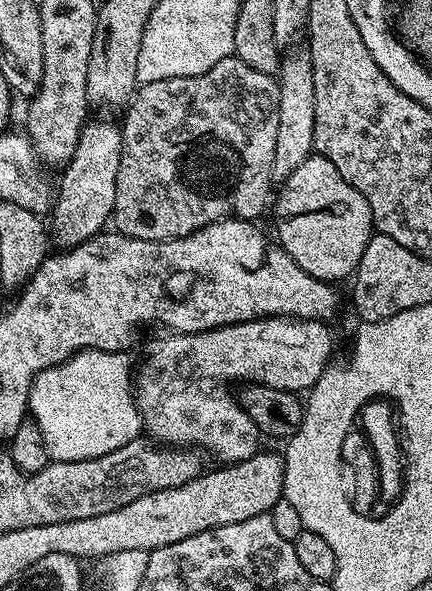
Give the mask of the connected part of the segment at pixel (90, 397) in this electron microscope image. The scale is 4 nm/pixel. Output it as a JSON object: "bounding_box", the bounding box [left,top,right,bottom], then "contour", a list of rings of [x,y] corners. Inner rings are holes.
{"bounding_box":[27,349,145,461],"contour":[[[80,349],[60,365],[40,371],[31,382],[31,394],[27,400],[29,417],[39,429],[51,461],[93,459],[109,455],[109,451],[117,451],[117,447],[125,447],[125,443],[140,440],[145,422],[139,414],[139,408],[135,406],[133,365],[131,369],[127,356],[126,352],[110,353],[100,349]]]}

